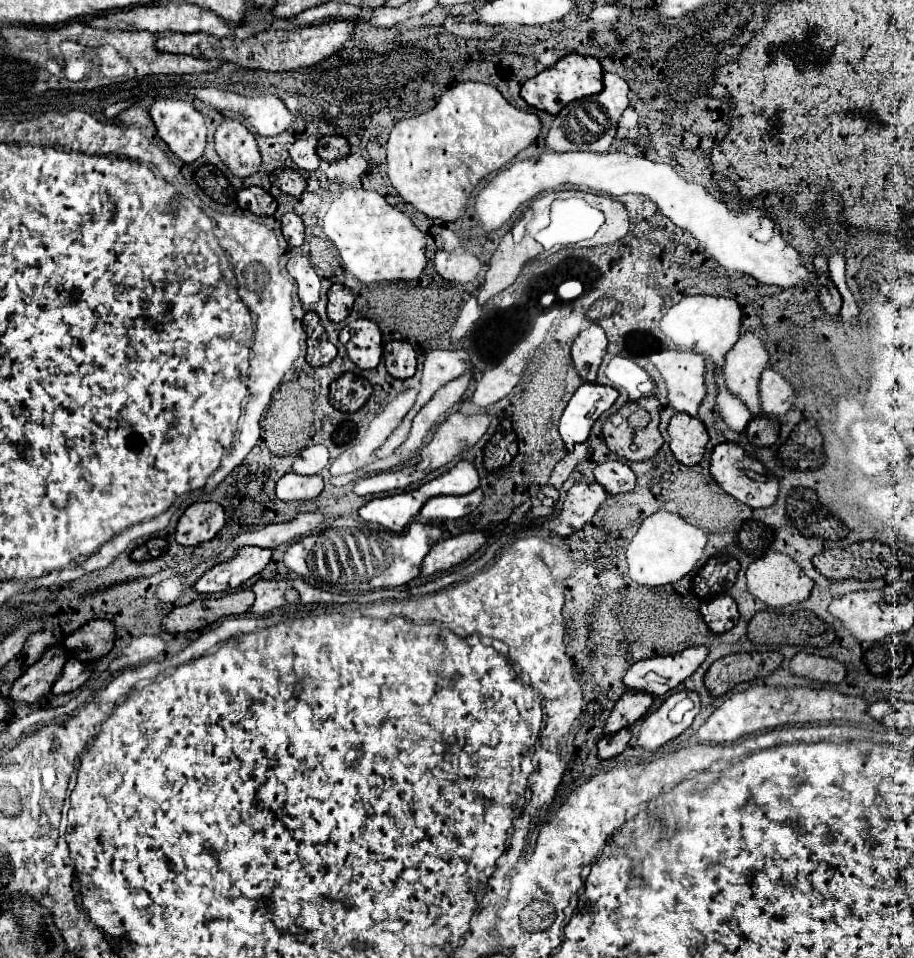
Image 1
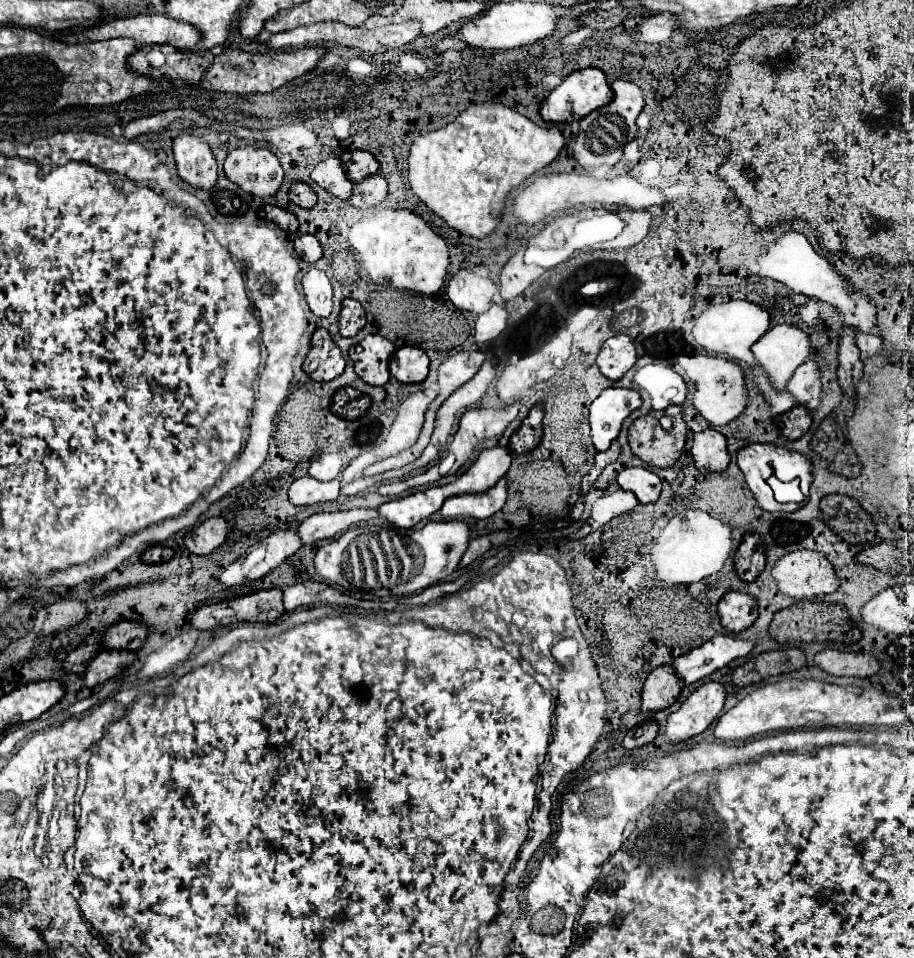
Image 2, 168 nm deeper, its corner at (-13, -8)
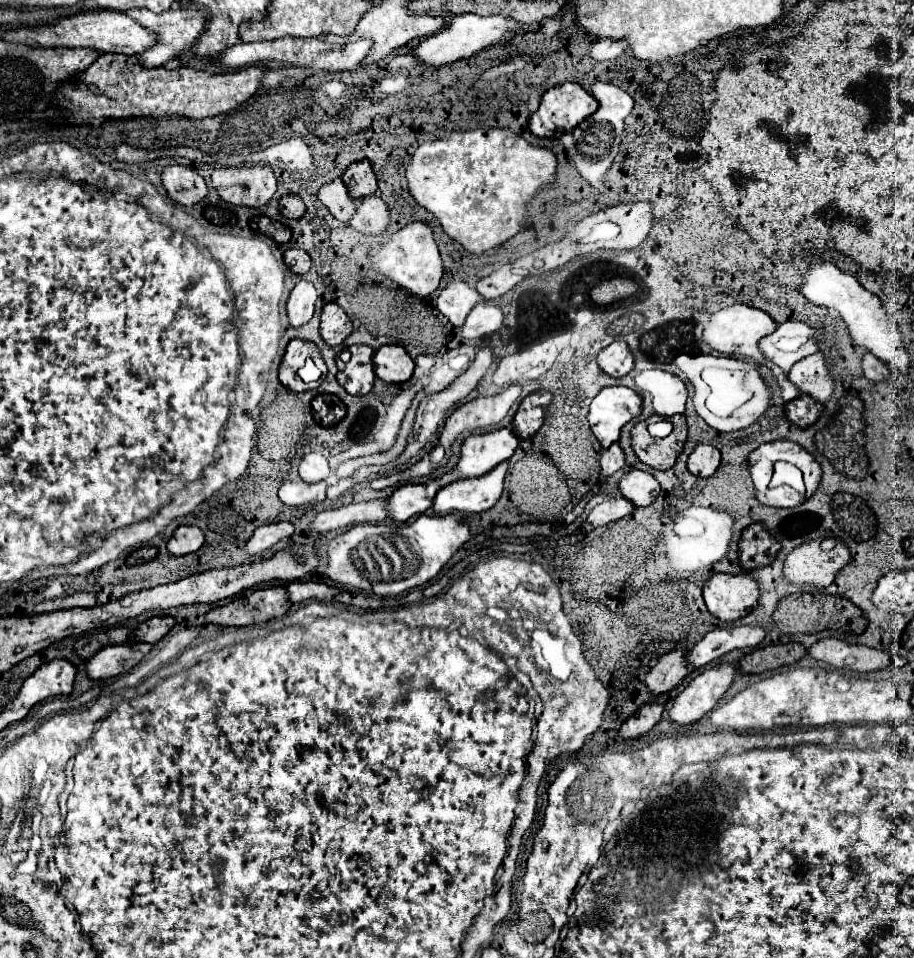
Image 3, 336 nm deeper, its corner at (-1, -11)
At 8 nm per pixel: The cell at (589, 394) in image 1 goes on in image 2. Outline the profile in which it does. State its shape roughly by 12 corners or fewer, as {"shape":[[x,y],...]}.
{"shape":[[610,387],[590,405],[592,443],[606,451],[642,405],[634,389]]}

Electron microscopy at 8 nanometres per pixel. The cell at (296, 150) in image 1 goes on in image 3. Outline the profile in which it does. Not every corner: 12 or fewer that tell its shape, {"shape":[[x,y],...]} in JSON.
{"shape":[[340,178],[326,182],[318,198],[334,218],[348,222],[352,196]]}

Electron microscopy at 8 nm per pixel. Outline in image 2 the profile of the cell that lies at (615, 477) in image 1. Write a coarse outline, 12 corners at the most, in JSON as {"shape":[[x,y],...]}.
{"shape":[[626,467],[618,485],[640,503],[660,497],[662,481],[644,467]]}

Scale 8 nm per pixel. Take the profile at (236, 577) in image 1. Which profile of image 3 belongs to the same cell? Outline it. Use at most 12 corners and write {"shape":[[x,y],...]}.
{"shape":[[290,522],[266,524],[246,542],[248,556],[272,550],[294,534]]}

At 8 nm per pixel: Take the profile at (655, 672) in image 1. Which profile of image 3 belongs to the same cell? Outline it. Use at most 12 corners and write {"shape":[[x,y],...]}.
{"shape":[[758,626],[716,628],[684,652],[698,670],[766,636]]}

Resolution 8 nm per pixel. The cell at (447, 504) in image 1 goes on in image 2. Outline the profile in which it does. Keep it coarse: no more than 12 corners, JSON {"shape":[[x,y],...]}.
{"shape":[[506,477],[444,501],[444,519],[488,519],[506,503]]}

